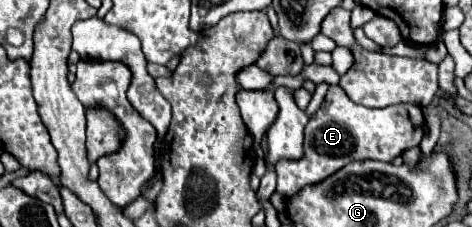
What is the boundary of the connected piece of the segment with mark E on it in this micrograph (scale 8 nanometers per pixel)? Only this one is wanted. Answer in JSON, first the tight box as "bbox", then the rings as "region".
{"bbox":[275,86,425,196],"region":[[[329,86],[321,108],[309,118],[309,124],[305,126],[303,156],[299,160],[281,158],[275,164],[277,192],[281,196],[289,196],[291,192],[297,192],[303,184],[321,182],[321,178],[335,174],[335,170],[353,160],[371,158],[391,162],[405,150],[419,146],[423,138],[423,124],[425,120],[419,106],[397,104],[387,108],[365,108],[347,98],[341,86]]]}

